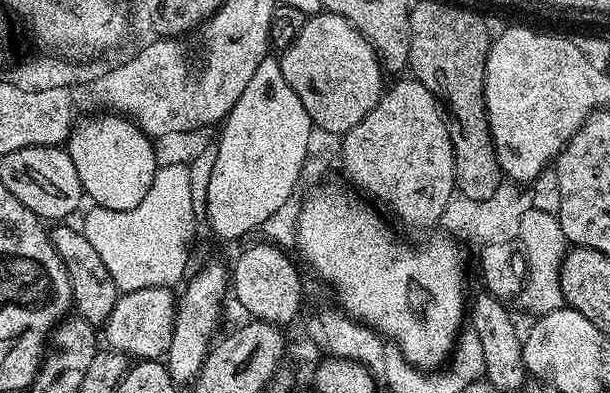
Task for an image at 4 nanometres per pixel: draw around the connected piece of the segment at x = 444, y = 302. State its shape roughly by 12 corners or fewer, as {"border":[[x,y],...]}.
{"border":[[350,188],[295,241],[340,310],[438,370],[469,305],[443,241],[395,245]]}

